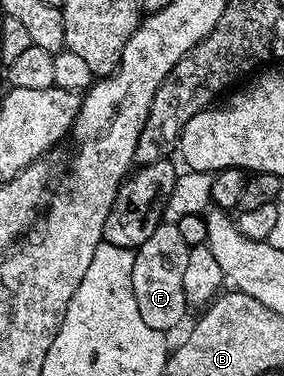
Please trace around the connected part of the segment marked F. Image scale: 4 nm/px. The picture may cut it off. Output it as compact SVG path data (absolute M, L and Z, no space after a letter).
M160 221L153 229L153 234L142 245L134 248L133 297L137 297L141 321L145 321L149 329L171 333L186 317L189 304L185 297L183 281L190 252L191 248L181 237L174 221Z

